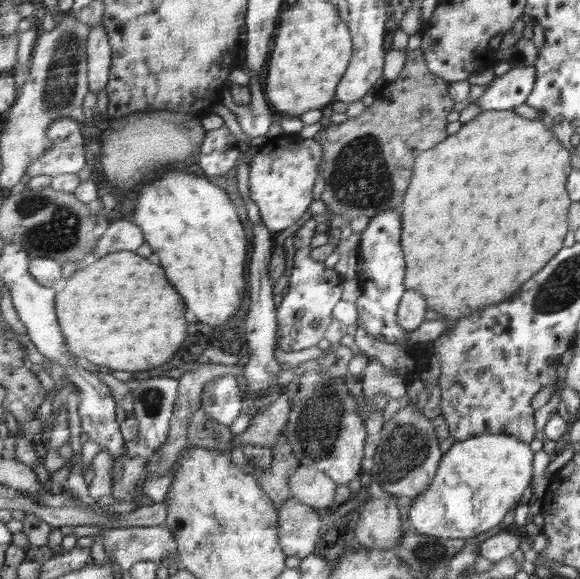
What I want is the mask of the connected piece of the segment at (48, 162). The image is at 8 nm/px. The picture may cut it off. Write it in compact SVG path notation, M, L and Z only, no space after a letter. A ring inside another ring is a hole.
M57 118L48 127L48 138L54 143L48 152L29 168L33 177L47 174L74 174L84 168L84 138L74 118Z

